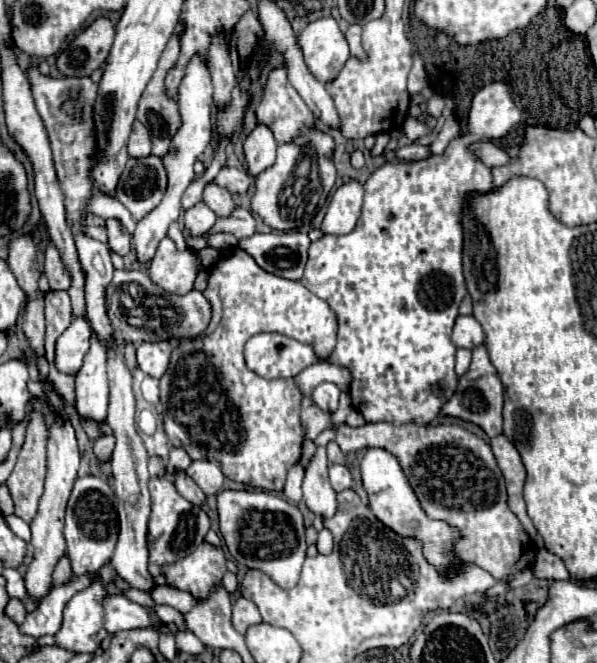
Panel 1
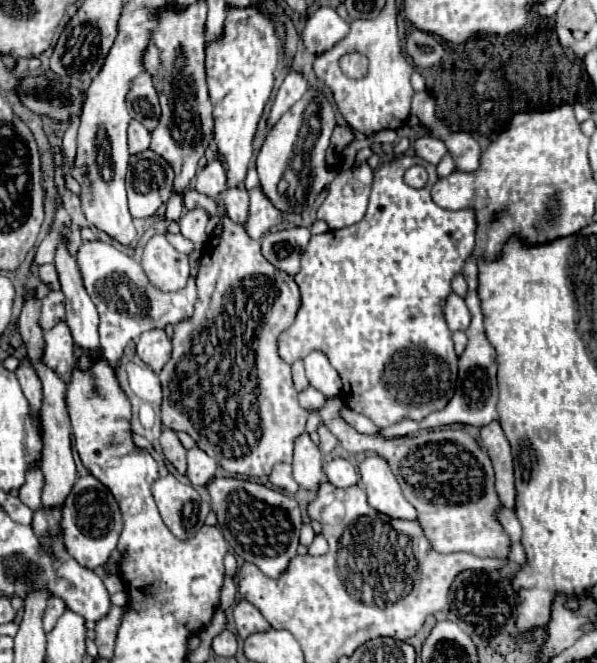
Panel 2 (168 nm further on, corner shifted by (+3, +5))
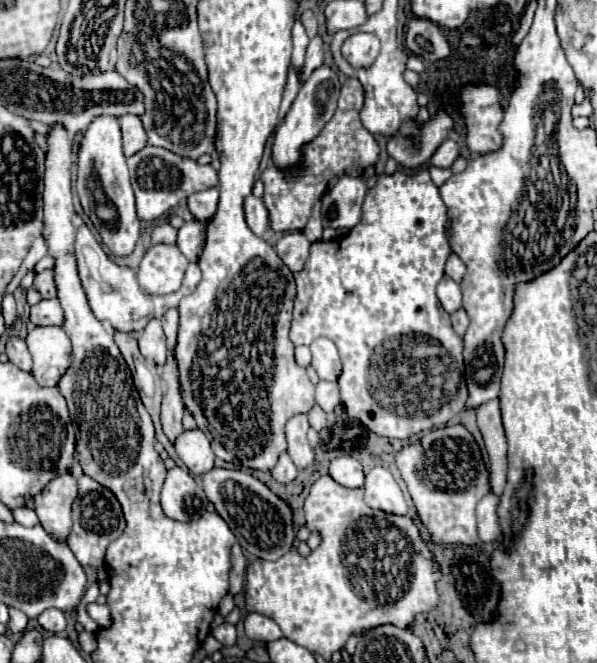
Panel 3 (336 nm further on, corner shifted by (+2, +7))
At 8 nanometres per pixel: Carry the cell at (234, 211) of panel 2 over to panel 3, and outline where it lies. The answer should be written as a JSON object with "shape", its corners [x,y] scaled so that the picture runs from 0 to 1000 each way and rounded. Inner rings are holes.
{"shape":[[[415,294],[409,300],[409,321],[412,321],[412,336],[422,345],[422,351],[429,351],[432,357],[439,357],[449,348],[449,318],[439,306],[439,300]]]}

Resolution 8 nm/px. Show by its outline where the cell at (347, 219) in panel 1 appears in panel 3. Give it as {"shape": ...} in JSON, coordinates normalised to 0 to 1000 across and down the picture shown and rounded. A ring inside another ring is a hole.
{"shape":[[[573,264],[539,297],[539,336],[559,345],[590,345],[606,330],[606,306],[616,291],[610,264]]]}

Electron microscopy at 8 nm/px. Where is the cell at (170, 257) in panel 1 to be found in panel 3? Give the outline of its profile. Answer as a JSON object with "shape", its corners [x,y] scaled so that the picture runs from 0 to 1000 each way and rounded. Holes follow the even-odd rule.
{"shape":[[[258,367],[238,388],[231,406],[235,433],[245,442],[291,442],[302,436],[315,391],[295,370]]]}

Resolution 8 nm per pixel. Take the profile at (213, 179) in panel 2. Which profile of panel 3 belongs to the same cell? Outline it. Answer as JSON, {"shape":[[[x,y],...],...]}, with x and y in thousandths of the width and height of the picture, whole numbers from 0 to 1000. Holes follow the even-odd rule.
{"shape":[[[245,219],[238,228],[231,228],[214,240],[214,252],[218,252],[221,282],[228,294],[228,321],[241,333],[255,333],[275,324],[302,300],[328,288],[365,282],[365,258],[355,249],[328,249],[328,243],[298,237],[271,222]]]}

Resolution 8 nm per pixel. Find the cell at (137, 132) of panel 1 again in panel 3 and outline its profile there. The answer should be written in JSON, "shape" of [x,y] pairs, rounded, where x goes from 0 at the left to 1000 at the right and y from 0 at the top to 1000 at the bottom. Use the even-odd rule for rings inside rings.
{"shape":[[[204,173],[201,176],[201,189],[204,189],[208,234],[211,237],[218,237],[218,234],[231,231],[238,222],[245,222],[248,207],[245,207],[245,198],[238,192],[235,176],[228,176],[228,173]]]}

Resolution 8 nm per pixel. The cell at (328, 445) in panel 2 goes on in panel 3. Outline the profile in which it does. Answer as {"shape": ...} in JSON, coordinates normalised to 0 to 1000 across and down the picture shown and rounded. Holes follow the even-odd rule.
{"shape":[[[526,611],[526,614],[519,617],[519,623],[516,623],[516,635],[519,635],[519,644],[523,644],[523,647],[539,650],[539,647],[546,644],[546,623],[543,623],[533,611]]]}

